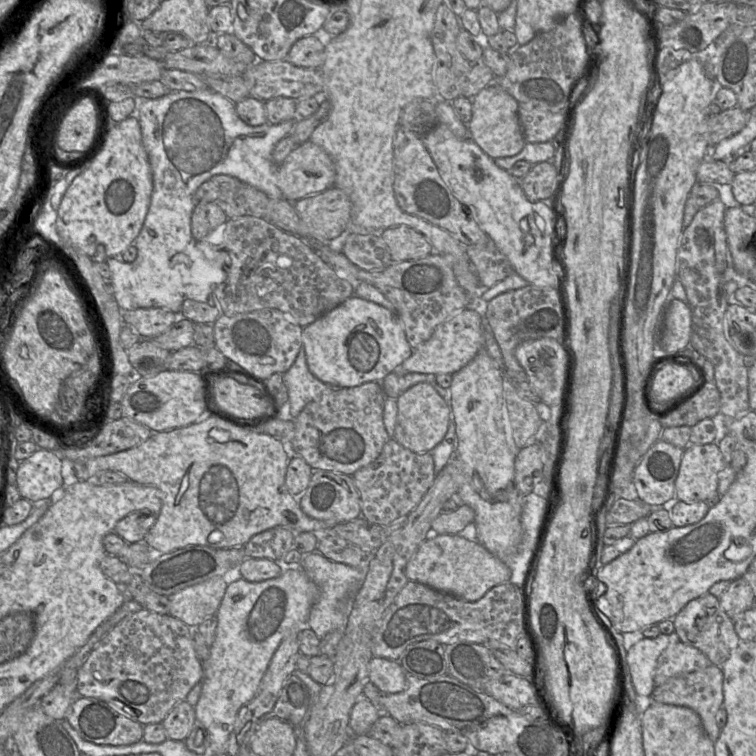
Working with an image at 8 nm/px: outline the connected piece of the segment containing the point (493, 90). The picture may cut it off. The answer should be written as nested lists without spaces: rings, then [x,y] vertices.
[[[495,81],[479,91],[472,99],[471,120],[467,124],[469,137],[491,159],[511,157],[525,145],[518,117],[519,103]]]

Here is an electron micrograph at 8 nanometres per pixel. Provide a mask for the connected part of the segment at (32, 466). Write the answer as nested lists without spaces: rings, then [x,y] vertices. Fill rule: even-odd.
[[[39,448],[19,462],[16,484],[21,497],[31,503],[49,498],[63,486],[61,470],[62,457],[58,452]]]

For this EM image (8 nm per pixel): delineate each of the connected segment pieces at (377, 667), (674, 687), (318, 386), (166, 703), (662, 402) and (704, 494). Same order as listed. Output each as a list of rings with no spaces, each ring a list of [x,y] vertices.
[[[373,657],[369,663],[369,681],[382,694],[396,694],[404,691],[406,676],[397,660]]]
[[[710,665],[702,670],[678,675],[660,686],[656,686],[651,695],[651,701],[661,704],[684,706],[694,710],[701,718],[703,728],[708,737],[715,743],[721,729],[716,722],[716,713],[723,706],[723,671],[716,665]]]
[[[303,346],[290,369],[283,374],[283,384],[288,388],[288,401],[284,416],[291,419],[295,419],[309,402],[335,389],[317,379],[309,371]]]
[[[141,609],[138,612],[126,616],[98,643],[98,645],[89,654],[83,666],[79,669],[76,684],[77,694],[81,697],[102,700],[142,725],[162,722],[177,703],[185,701],[190,690],[197,683],[200,683],[203,678],[202,662],[197,657],[193,646],[193,630],[194,629],[192,627],[187,626],[177,618],[170,615],[148,611],[147,609]]]
[[[666,364],[653,379],[651,397],[656,406],[669,407],[683,398],[692,387],[693,381],[688,369]]]
[[[717,442],[689,444],[683,453],[675,481],[675,496],[685,503],[706,502],[717,492],[719,474],[726,463]]]

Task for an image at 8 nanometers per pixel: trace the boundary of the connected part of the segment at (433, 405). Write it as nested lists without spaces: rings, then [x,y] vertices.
[[[429,382],[417,383],[397,398],[398,414],[394,439],[404,448],[415,453],[427,453],[444,438],[449,425],[450,407]]]

